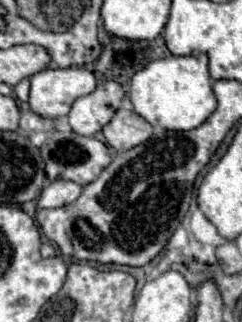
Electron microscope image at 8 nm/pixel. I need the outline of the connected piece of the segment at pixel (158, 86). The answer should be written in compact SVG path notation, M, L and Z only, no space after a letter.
M206 54L198 56L168 56L150 62L132 76L130 102L136 114L148 120L152 126L164 126L166 130L194 130L216 108L216 100L210 86Z

